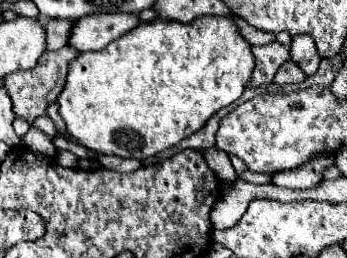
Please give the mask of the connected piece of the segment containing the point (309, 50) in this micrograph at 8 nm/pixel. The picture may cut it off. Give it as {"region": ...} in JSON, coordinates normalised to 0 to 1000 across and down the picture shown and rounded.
{"region":[[[850,136],[839,159],[839,236],[850,236],[885,291],[902,291],[925,221],[908,198],[908,167],[890,136]]]}

